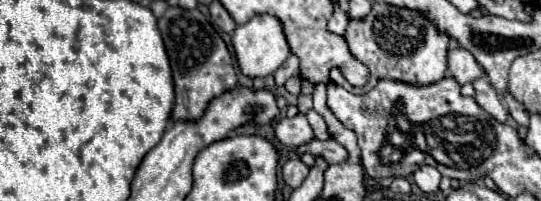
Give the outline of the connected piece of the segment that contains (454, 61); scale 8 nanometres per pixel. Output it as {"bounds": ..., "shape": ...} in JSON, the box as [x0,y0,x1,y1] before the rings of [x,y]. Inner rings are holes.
{"bounds":[448,48,486,82],"shape":[[[464,48],[458,50],[448,50],[448,72],[460,82],[474,82],[476,78],[486,76],[484,70],[480,70],[480,64],[476,62],[476,58],[472,58],[472,54]]]}

